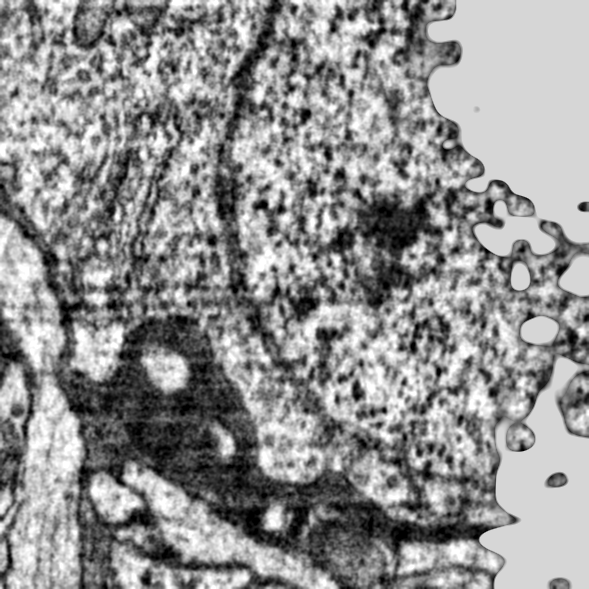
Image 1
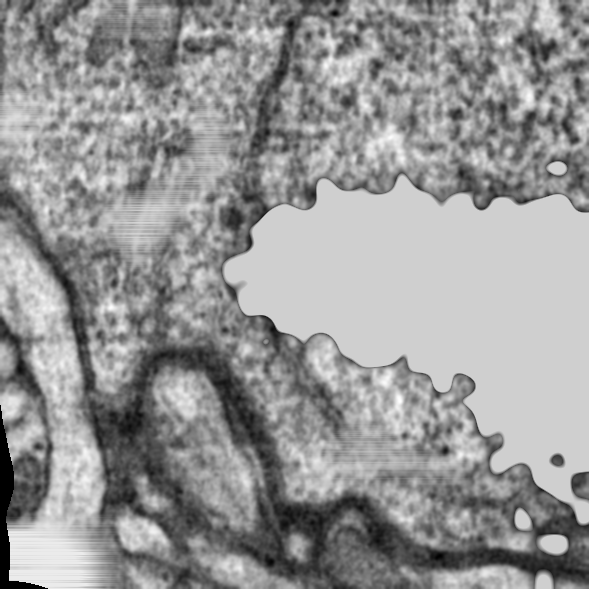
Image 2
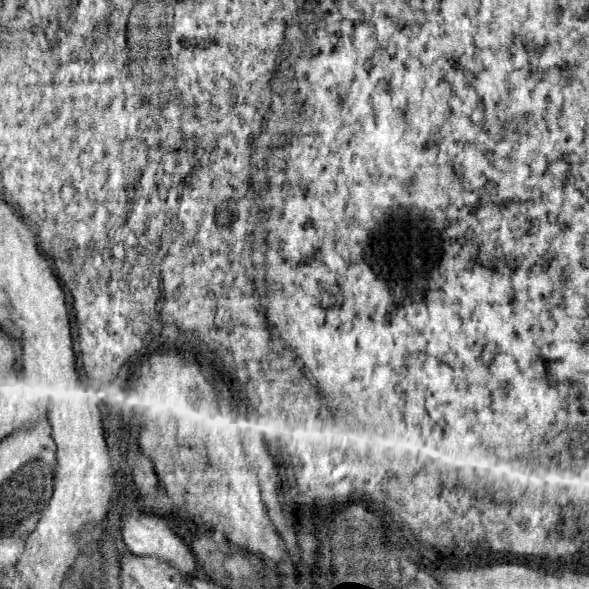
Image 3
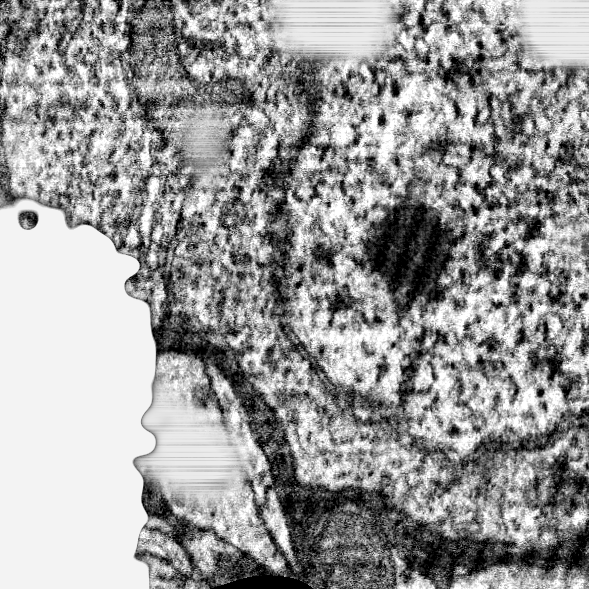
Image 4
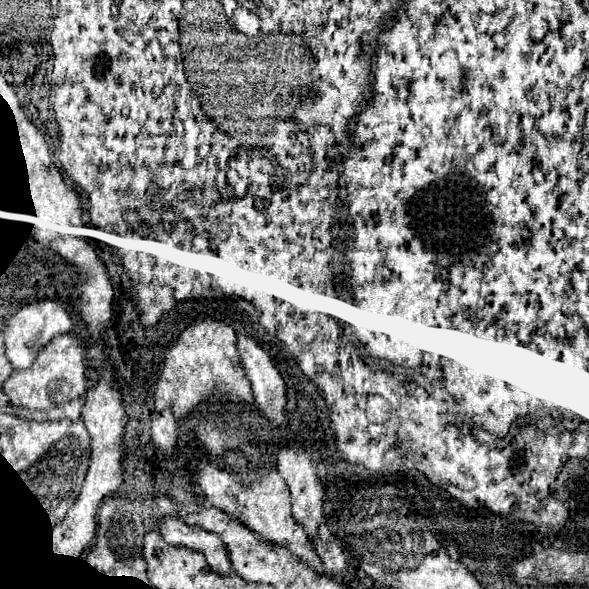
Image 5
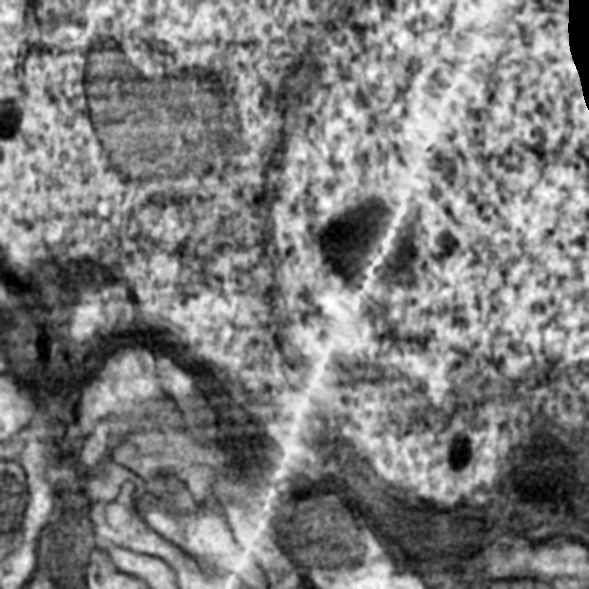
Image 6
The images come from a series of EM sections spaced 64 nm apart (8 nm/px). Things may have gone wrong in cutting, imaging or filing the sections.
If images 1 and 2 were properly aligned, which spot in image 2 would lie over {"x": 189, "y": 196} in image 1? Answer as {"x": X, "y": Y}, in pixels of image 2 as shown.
{"x": 205, "y": 226}

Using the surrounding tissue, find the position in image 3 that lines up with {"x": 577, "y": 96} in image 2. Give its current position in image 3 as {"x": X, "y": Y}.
{"x": 571, "y": 95}

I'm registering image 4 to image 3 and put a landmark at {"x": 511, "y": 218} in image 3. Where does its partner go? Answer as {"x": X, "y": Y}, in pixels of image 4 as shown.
{"x": 517, "y": 219}

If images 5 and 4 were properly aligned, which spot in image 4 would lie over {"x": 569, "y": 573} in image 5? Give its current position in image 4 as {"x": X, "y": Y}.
{"x": 536, "y": 582}

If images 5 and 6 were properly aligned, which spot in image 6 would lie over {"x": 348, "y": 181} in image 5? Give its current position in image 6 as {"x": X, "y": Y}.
{"x": 263, "y": 221}

